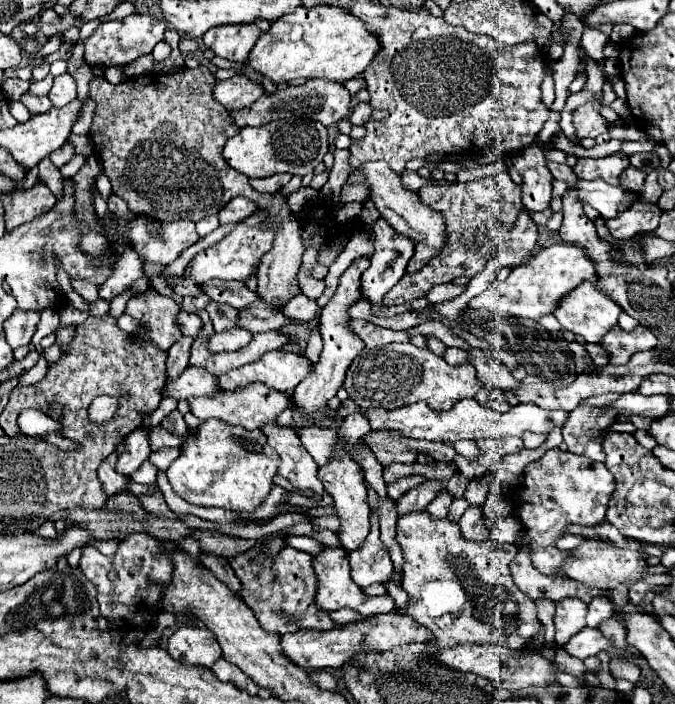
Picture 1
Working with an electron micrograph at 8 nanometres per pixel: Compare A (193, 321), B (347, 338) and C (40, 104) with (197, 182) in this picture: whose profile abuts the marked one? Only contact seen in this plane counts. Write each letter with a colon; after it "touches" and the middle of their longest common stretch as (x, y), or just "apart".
A: apart
B: apart
C: apart

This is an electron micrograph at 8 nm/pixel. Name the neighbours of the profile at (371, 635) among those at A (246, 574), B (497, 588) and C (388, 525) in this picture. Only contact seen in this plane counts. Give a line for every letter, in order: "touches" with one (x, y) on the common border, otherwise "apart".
A: touches (310, 630)
B: touches (417, 623)
C: apart

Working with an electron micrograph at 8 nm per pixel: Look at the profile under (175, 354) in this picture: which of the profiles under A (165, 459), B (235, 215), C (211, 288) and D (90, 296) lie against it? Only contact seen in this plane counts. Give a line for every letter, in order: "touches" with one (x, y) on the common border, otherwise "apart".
A: apart
B: apart
C: apart
D: apart

